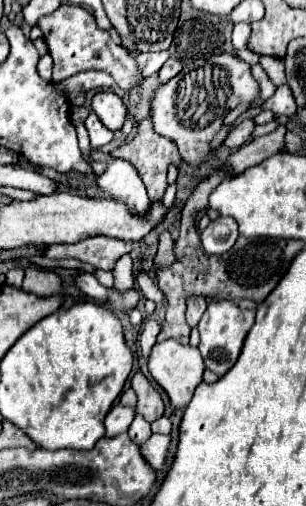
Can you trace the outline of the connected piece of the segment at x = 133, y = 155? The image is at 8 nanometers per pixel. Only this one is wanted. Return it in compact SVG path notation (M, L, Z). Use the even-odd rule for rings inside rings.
M150 116L140 122L136 138L130 144L122 144L120 148L116 148L110 156L128 160L136 168L138 176L142 178L148 190L150 200L160 200L164 196L168 188L168 164L180 164L176 144L152 130Z

